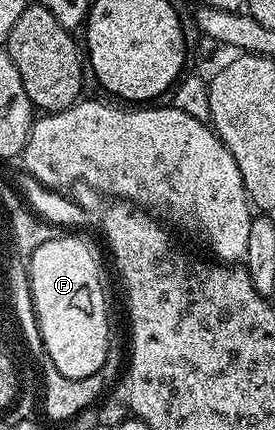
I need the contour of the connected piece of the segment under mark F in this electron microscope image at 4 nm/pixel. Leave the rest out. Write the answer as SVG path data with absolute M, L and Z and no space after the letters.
M61 235L36 248L30 257L31 299L38 331L56 371L68 379L103 372L110 353L110 317L106 314L106 293L98 274L98 261L86 241Z

